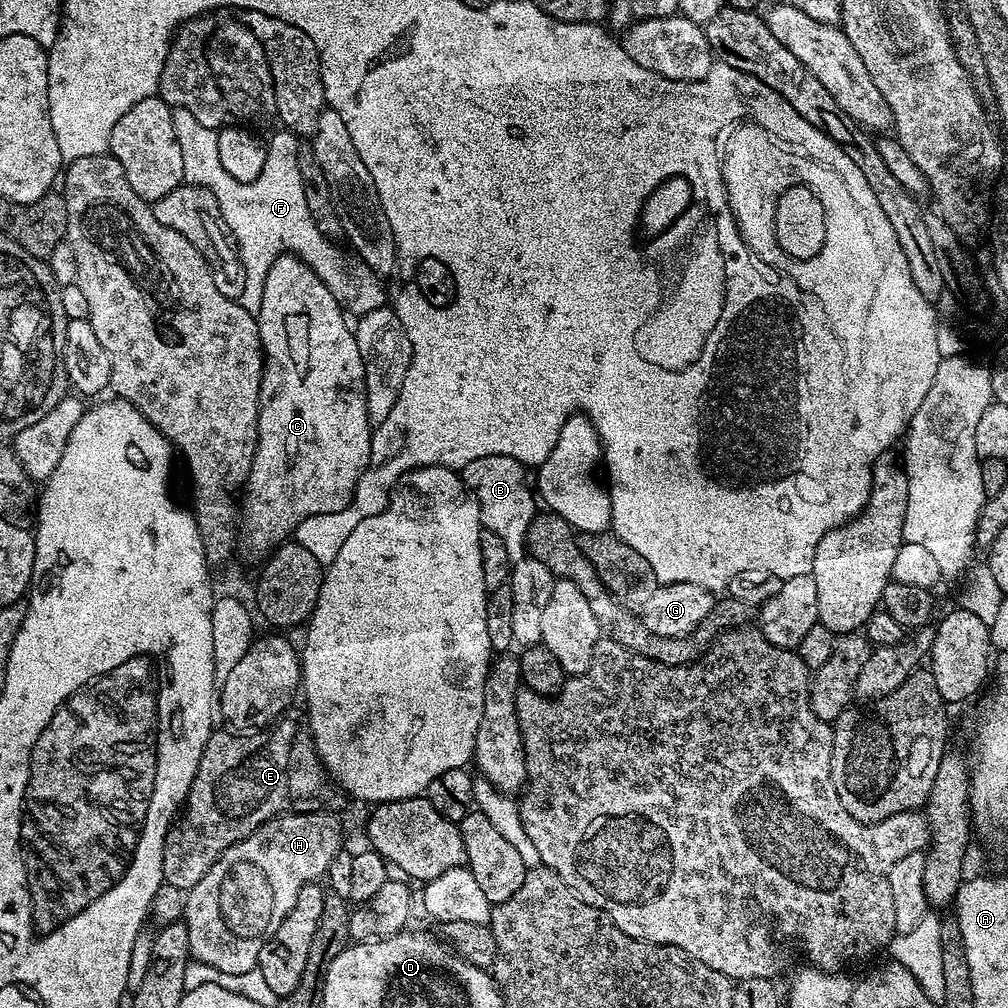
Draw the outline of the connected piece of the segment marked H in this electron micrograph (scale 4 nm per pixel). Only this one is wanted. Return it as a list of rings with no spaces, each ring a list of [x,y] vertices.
[[[293,810],[285,815],[275,816],[275,818],[268,820],[260,828],[253,830],[246,838],[242,838],[237,844],[231,844],[220,855],[218,862],[214,862],[214,866],[210,866],[210,870],[206,870],[206,874],[202,874],[202,882],[198,882],[193,888],[187,889],[187,900],[185,902],[182,923],[190,934],[188,951],[193,961],[214,966],[218,970],[222,970],[225,976],[241,976],[249,972],[251,968],[259,965],[262,946],[276,933],[278,926],[282,926],[286,914],[290,914],[290,910],[294,910],[294,902],[298,902],[298,890],[302,890],[302,886],[306,886],[309,882],[319,881],[327,873],[334,854],[341,851],[340,824],[334,817],[327,816],[326,813],[327,811],[324,810],[319,812],[298,812]]]

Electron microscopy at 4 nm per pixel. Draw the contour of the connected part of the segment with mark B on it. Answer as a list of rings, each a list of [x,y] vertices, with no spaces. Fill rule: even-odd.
[[[487,455],[476,458],[461,469],[461,479],[475,494],[479,504],[479,516],[481,527],[490,533],[498,535],[505,545],[506,556],[512,564],[525,559],[527,555],[527,534],[532,520],[537,515],[538,507],[533,491],[530,492],[530,482],[526,480],[525,465],[514,458],[505,455]]]

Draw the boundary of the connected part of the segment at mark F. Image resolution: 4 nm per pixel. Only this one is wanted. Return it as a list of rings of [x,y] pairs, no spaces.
[[[180,106],[173,111],[174,134],[178,138],[178,146],[182,146],[182,170],[187,183],[201,184],[203,188],[208,188],[218,198],[218,206],[222,210],[224,219],[223,227],[230,233],[234,247],[242,266],[246,270],[246,290],[242,290],[239,303],[247,312],[253,314],[259,313],[262,294],[264,293],[264,283],[266,274],[270,266],[283,252],[298,256],[302,262],[306,262],[322,278],[324,285],[334,294],[334,298],[340,303],[341,308],[349,313],[353,312],[353,317],[359,318],[365,316],[370,310],[378,310],[385,307],[384,288],[381,277],[371,272],[364,263],[358,258],[344,261],[344,256],[331,244],[329,237],[318,230],[316,219],[312,216],[310,206],[306,206],[306,190],[300,177],[300,161],[298,159],[298,140],[293,133],[287,130],[276,132],[272,136],[272,141],[267,141],[268,157],[262,166],[262,174],[254,182],[238,182],[226,174],[222,162],[218,158],[218,138],[217,129],[207,128],[198,117],[197,113],[191,107]]]

